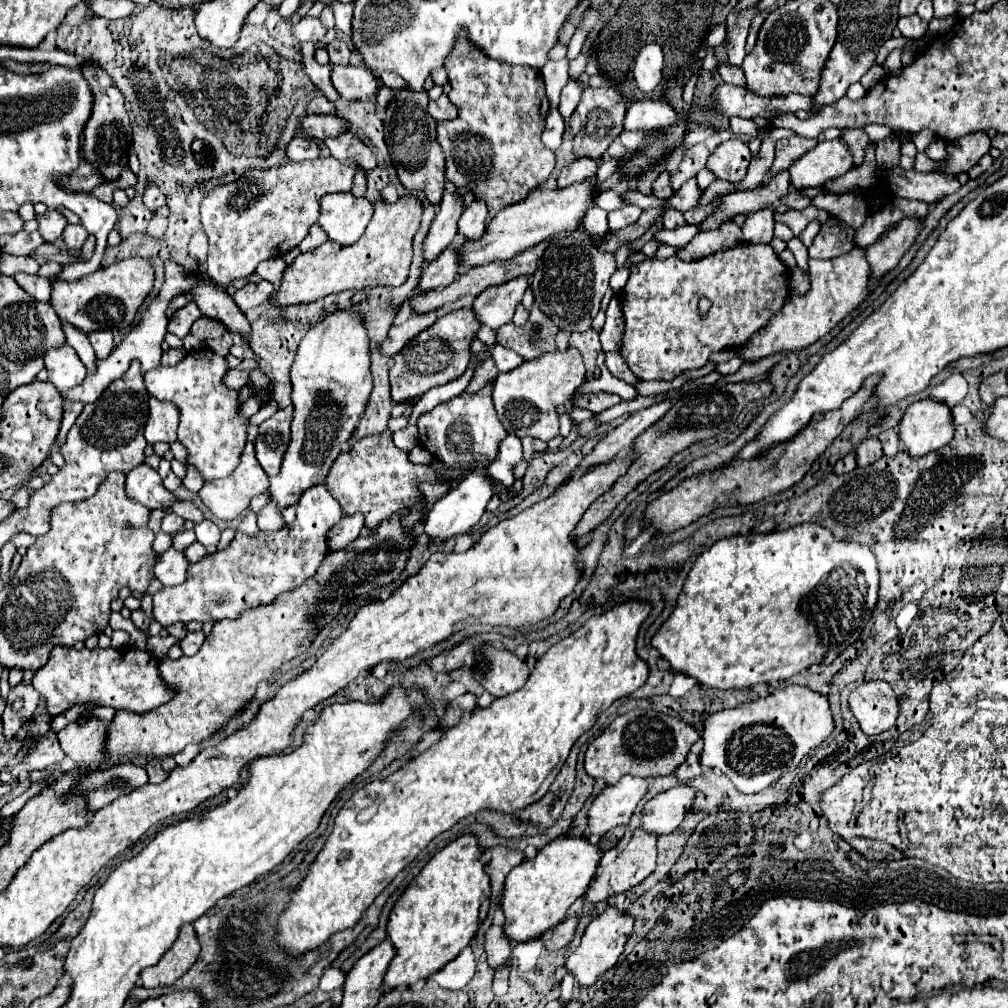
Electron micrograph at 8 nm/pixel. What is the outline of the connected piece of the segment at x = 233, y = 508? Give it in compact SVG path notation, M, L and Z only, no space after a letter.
M247 442L245 446L245 452L241 456L241 464L239 468L223 478L223 480L211 480L211 482L205 482L205 486L201 488L199 496L201 500L205 502L205 506L221 520L233 520L237 518L239 514L243 514L247 508L249 508L249 502L251 498L263 494L269 490L269 476L265 474L265 470L261 468L261 464L257 464L257 458L255 458L255 448L253 448L253 442Z

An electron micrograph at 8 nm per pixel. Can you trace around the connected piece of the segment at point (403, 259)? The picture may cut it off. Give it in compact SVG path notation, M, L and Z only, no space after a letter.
M413 196L399 198L395 204L377 202L373 218L359 242L345 248L339 248L333 242L325 242L315 250L299 254L285 270L279 290L273 294L273 302L277 302L279 308L287 308L297 304L311 304L323 296L349 288L361 290L367 286L401 286L409 276L413 236L419 228L419 222L421 202Z

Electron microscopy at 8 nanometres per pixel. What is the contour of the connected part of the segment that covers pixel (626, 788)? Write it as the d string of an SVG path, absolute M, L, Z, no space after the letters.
M623 776L617 784L607 786L591 804L589 834L605 834L615 826L629 824L631 814L649 790L649 778Z

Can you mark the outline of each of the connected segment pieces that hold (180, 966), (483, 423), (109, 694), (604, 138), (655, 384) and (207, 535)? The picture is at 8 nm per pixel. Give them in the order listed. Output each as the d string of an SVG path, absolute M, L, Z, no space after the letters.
M185 924L181 928L177 940L173 942L173 948L155 964L145 968L141 972L141 980L145 988L155 988L155 986L171 986L177 978L181 978L197 960L199 956L199 940L193 924Z
M493 382L485 384L475 394L455 396L449 402L437 404L431 412L423 414L417 420L419 442L423 444L423 448L451 468L455 464L493 462L497 458L499 442L507 436L507 430L497 420L497 414L491 402L491 392L493 392Z
M57 646L47 664L35 672L33 686L47 700L47 710L53 716L67 712L75 704L93 704L93 708L109 706L115 710L151 710L173 698L173 692L165 688L165 680L161 680L157 672L155 656L133 646L121 648L121 652L113 648L75 650Z
M609 86L585 88L573 118L569 120L569 126L573 126L573 136L575 136L573 154L577 158L587 156L587 158L599 160L601 154L607 150L607 146L623 132L625 110L627 110L627 104L625 104L623 96L615 88L609 88Z
M701 368L699 370L689 370L689 372L683 372L681 376L677 376L675 380L671 380L671 382L665 382L665 380L649 380L649 382L637 382L635 384L635 390L639 392L639 396L663 396L663 394L667 394L669 390L675 390L675 388L679 388L687 378L691 378L693 376L693 380L695 378L701 378L703 376L703 372L701 372Z
M203 520L195 526L195 534L197 534L197 540L207 548L207 552L217 550L217 542L221 536L221 530L217 524L213 524L211 520Z

